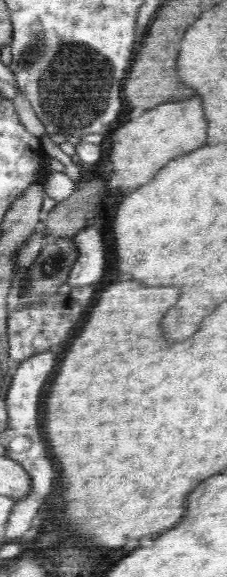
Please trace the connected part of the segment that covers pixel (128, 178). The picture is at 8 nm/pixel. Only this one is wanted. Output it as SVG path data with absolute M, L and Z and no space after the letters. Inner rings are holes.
M189 99L183 103L167 101L145 110L140 117L125 122L114 131L109 153L109 161L113 165L109 183L112 193L114 189L119 189L126 194L139 189L139 185L145 185L175 157L181 157L183 153L191 153L191 149L199 149L199 145L205 145L207 121L203 119L199 99Z

